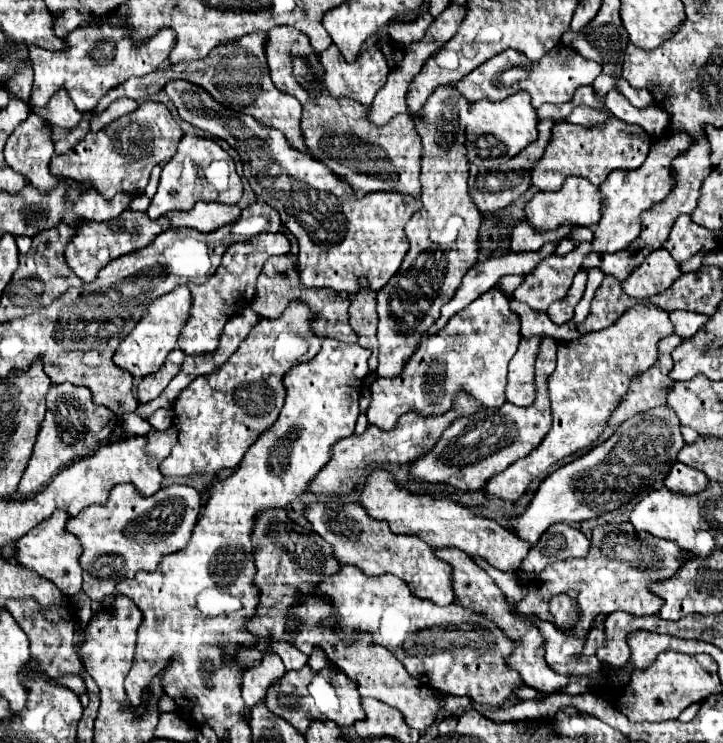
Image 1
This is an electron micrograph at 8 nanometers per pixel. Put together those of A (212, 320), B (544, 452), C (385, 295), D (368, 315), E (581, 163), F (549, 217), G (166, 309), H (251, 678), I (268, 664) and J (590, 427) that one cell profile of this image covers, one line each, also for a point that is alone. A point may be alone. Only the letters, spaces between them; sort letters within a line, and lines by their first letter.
A
B J
C
D
E
F
G
H I

